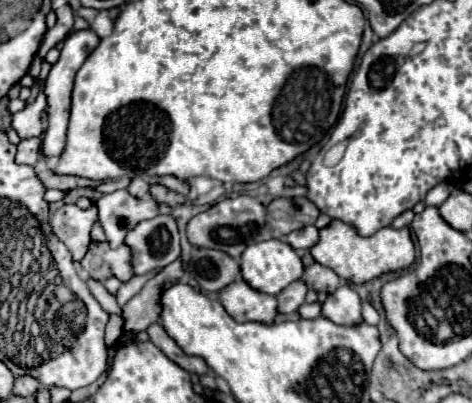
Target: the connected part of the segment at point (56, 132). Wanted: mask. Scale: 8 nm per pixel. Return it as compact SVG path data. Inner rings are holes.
M85 29L85 31L73 31L69 33L69 37L63 43L61 49L61 57L59 61L51 67L51 73L45 81L45 95L47 95L47 115L49 115L49 127L45 131L45 139L43 139L43 153L47 157L57 157L61 155L63 147L65 147L65 135L67 135L67 125L69 125L69 109L71 109L71 91L73 91L73 83L75 83L75 73L81 69L81 65L85 63L85 59L93 53L93 49L99 45L99 37L93 29Z

